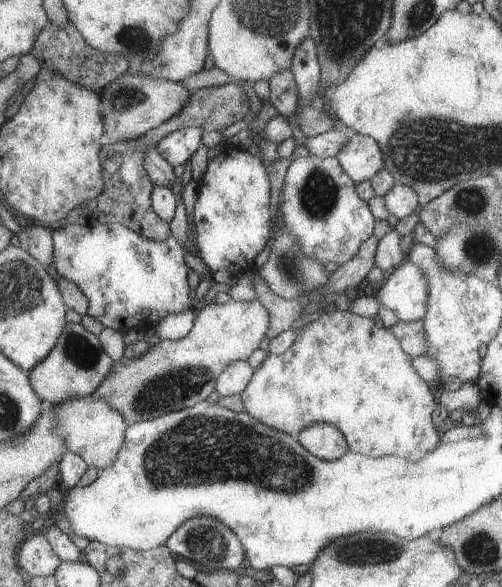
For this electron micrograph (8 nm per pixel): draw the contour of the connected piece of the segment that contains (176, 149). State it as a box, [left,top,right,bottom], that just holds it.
[156,126,202,167]

